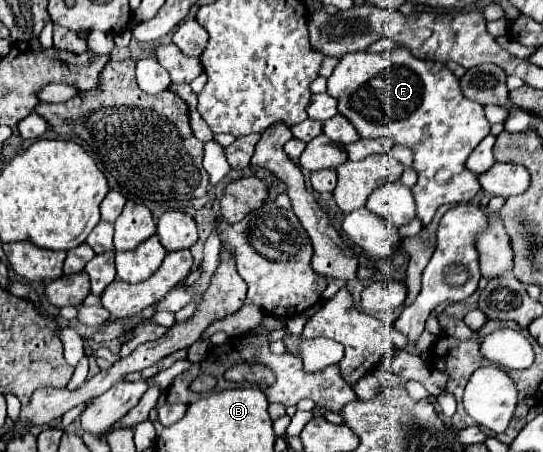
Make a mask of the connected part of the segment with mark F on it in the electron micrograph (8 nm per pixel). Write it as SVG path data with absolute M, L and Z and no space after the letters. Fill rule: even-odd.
M395 47L387 53L357 51L339 59L333 75L327 79L327 93L337 99L337 111L347 117L361 137L391 137L395 145L405 145L413 151L413 169L419 175L413 197L417 205L417 217L427 227L437 211L445 203L467 203L479 191L479 179L465 167L469 153L489 135L489 121L483 107L463 97L457 77L445 67L433 61L423 61L411 55L407 47Z

